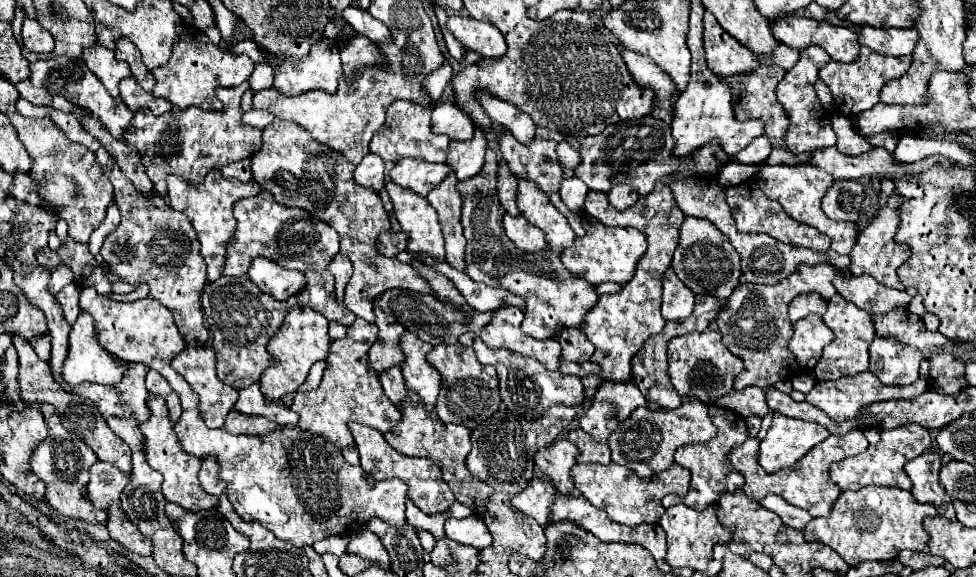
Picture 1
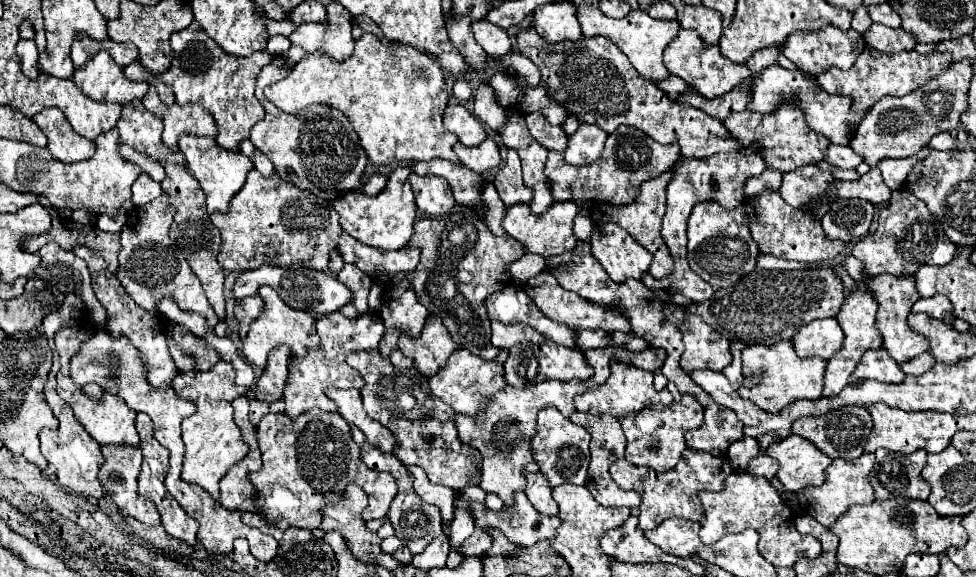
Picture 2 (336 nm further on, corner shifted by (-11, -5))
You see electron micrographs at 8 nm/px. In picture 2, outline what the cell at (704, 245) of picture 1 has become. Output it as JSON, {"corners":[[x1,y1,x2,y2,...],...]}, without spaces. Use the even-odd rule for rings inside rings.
{"corners":[[703,202,695,206,689,216,687,236,689,236,687,258,689,258,691,270,699,274,715,290,737,284,745,274,751,274,757,266,759,248,751,238,747,214,741,206,735,210,723,210,711,202]]}

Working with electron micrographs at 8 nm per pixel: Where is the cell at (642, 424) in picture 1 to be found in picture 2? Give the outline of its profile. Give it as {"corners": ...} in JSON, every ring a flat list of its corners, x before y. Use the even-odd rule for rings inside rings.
{"corners":[[683,394,679,404,677,402,673,402,671,406,651,404,635,416,621,418,619,422,621,422,621,426,625,430,625,436,627,436,625,458,635,466,653,468,655,472,671,470,681,460,683,450,687,448,685,446,685,432,695,430,697,422,701,426,703,417,703,406,697,402,697,398,691,396,691,394]]}

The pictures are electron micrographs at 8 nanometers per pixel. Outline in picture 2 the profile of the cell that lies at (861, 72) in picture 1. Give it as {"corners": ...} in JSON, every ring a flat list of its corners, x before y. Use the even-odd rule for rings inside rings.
{"corners":[[865,48,855,64,849,70,829,68,817,76,819,86,837,96,847,96,853,100,853,110,867,110,871,108,879,98,883,96,905,96,913,92,915,88,927,84,931,78,935,78,947,64,951,62,951,56,947,54,927,54,921,56,917,52,899,52,899,54,881,54,873,48]]}

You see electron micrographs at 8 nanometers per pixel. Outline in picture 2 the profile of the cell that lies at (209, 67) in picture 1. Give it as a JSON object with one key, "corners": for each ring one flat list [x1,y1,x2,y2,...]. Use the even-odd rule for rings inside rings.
{"corners":[[189,26,185,30,175,32,169,38,169,44,175,52,171,60,171,68,159,76,159,80,173,88,177,104,189,104,197,102,201,104,211,116,215,116,218,135,215,137,223,148,229,148,231,152,239,152,239,142,249,138,249,130,263,120,265,110,255,98,255,80,259,70,265,64,273,62,273,56,269,52,253,52,247,58,233,56,219,48,215,40,203,38,197,40,197,28]]}

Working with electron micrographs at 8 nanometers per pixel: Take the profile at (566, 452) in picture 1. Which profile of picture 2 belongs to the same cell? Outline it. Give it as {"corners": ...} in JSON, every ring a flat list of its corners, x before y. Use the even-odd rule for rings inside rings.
{"corners":[[547,406,539,412,537,434,531,440,533,458,539,464,541,472,547,476,549,484,555,488,559,484,585,484,587,482,587,466,589,466,589,432,581,426,573,424,569,418,561,416,561,412,553,406]]}

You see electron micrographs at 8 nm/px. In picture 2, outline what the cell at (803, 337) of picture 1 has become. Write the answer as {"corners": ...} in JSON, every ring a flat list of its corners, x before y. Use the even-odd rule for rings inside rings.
{"corners":[[835,318,813,320,793,336,793,346,799,358,819,356,823,360,829,360,843,346,843,330]]}

